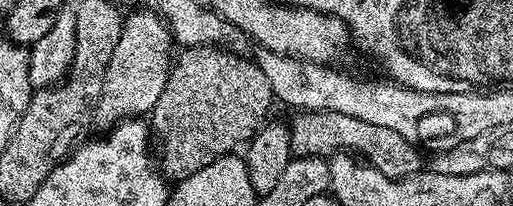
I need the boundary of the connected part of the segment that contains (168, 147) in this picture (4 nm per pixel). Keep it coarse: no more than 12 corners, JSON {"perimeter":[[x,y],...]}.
{"perimeter":[[179,51],[148,116],[177,183],[256,135],[274,106],[251,57]]}

